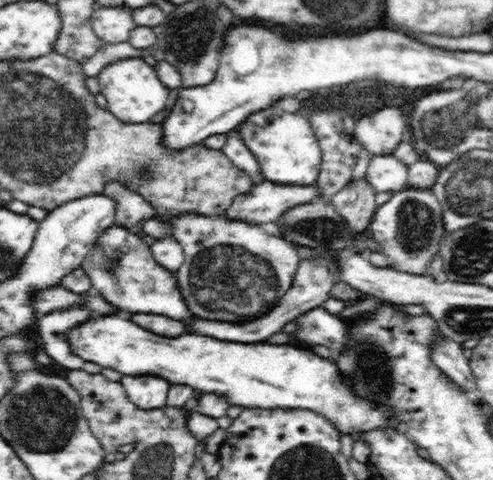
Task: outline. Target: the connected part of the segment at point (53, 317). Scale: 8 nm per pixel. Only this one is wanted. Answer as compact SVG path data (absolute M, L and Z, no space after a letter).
M80 304L80 306L70 306L66 310L44 314L37 319L38 332L44 344L44 350L60 367L78 370L84 366L85 360L72 352L72 347L66 339L66 332L70 328L84 324L92 316L92 311L86 307L86 304Z

